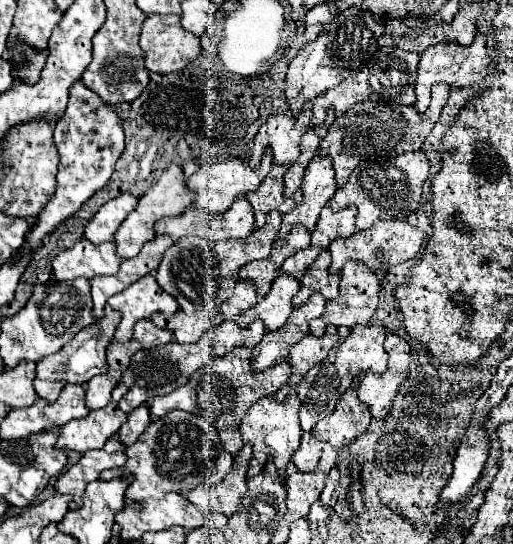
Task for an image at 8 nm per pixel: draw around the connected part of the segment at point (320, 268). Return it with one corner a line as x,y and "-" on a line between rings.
324,250
322,254
318,254
314,264
308,268
306,276
302,276
300,292
292,298
294,308
302,306
312,296
312,292
320,292
326,300
338,298
340,276
330,276
328,274
328,266
330,266
330,252

